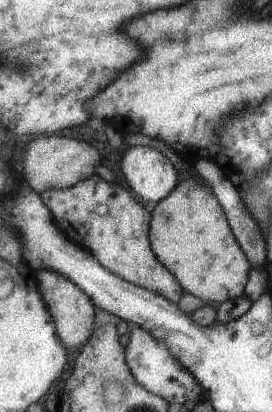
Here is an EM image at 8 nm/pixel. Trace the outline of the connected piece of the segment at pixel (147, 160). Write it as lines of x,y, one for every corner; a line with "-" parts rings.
128,146
121,158
120,170
132,192
145,202
164,200
172,192
172,189
175,189
181,176
181,171
174,169
172,163
160,151
148,146

